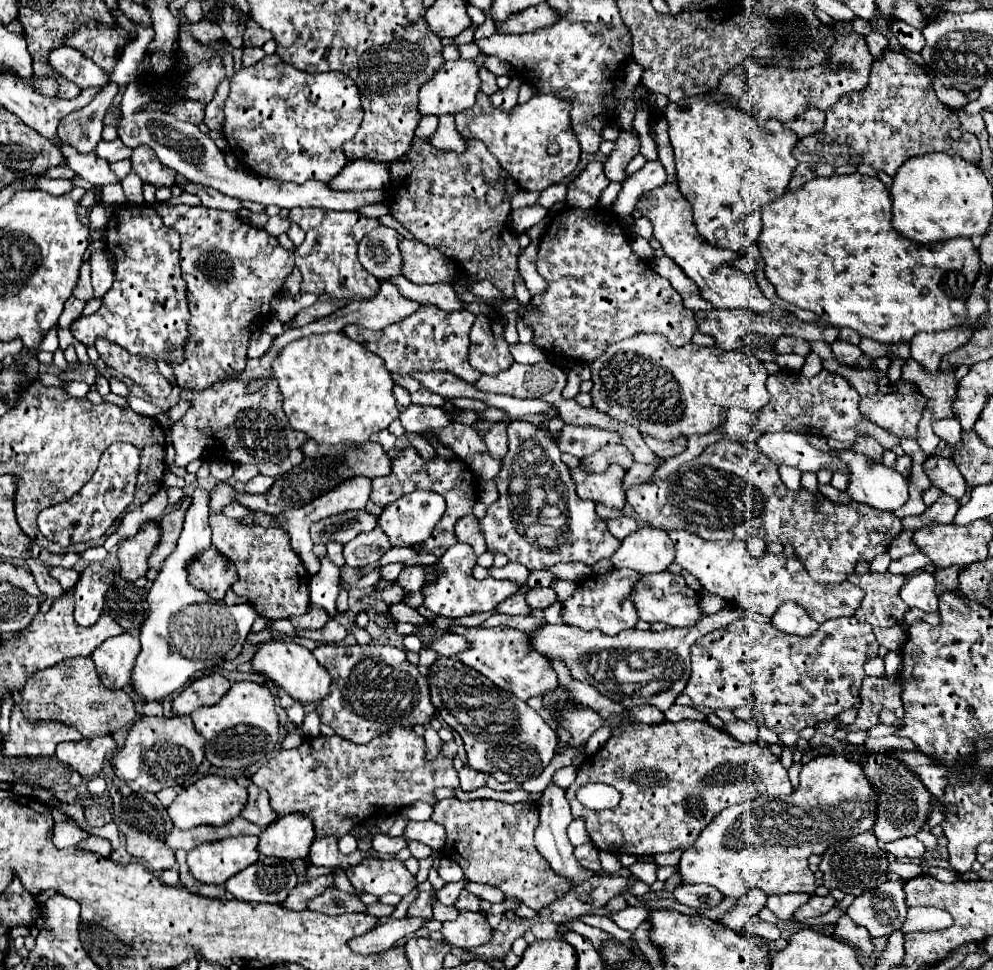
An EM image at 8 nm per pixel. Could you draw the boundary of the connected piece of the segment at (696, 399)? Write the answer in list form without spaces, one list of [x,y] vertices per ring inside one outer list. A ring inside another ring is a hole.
[[[640,333],[620,343],[610,343],[606,351],[590,363],[592,371],[592,401],[600,413],[610,415],[616,421],[632,423],[642,435],[656,439],[674,439],[678,435],[704,435],[724,423],[728,409],[742,407],[746,411],[758,411],[770,401],[766,389],[764,365],[744,351],[722,351],[718,347],[698,347],[686,343],[684,347],[672,347],[664,335]]]

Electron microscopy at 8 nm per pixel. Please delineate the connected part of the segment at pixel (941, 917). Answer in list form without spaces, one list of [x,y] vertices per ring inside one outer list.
[[[910,907],[906,923],[902,925],[900,931],[906,935],[906,933],[912,933],[912,931],[940,929],[938,921],[944,921],[944,925],[952,925],[952,917],[948,921],[948,913],[942,913],[936,907]]]

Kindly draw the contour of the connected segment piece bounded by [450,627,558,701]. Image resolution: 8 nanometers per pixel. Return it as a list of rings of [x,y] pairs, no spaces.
[[[450,627],[450,629],[458,635],[464,635],[468,641],[472,641],[472,647],[458,655],[460,661],[476,669],[484,677],[488,677],[504,691],[514,693],[518,699],[528,701],[530,697],[544,697],[544,691],[552,691],[552,687],[558,687],[558,677],[556,671],[552,669],[552,663],[528,647],[526,633],[508,627],[490,627],[490,629]]]

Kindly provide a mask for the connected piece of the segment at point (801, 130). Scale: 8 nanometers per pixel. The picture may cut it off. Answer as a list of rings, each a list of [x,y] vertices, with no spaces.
[[[808,107],[808,111],[804,111],[804,115],[800,115],[800,119],[784,123],[784,127],[796,131],[796,135],[800,139],[820,131],[822,125],[824,125],[824,111],[816,111],[816,107]]]

